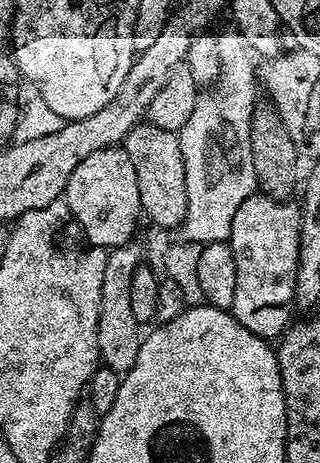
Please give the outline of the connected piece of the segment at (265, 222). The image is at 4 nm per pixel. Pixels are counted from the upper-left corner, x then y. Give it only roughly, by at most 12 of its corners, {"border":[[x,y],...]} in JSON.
{"border":[[249,196],[227,243],[234,318],[273,342],[294,319],[301,209]]}

